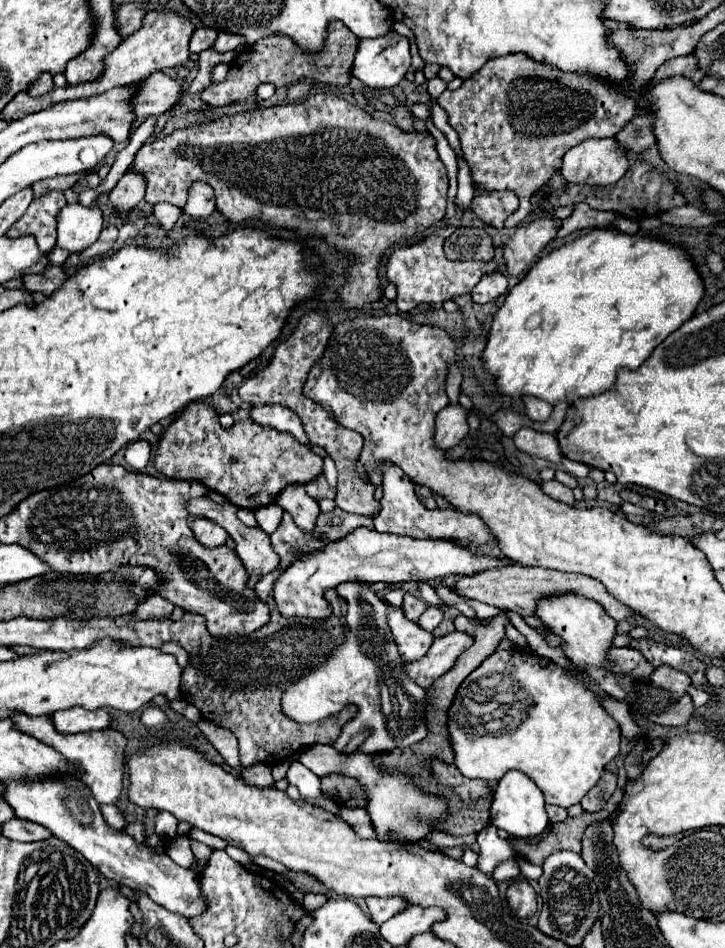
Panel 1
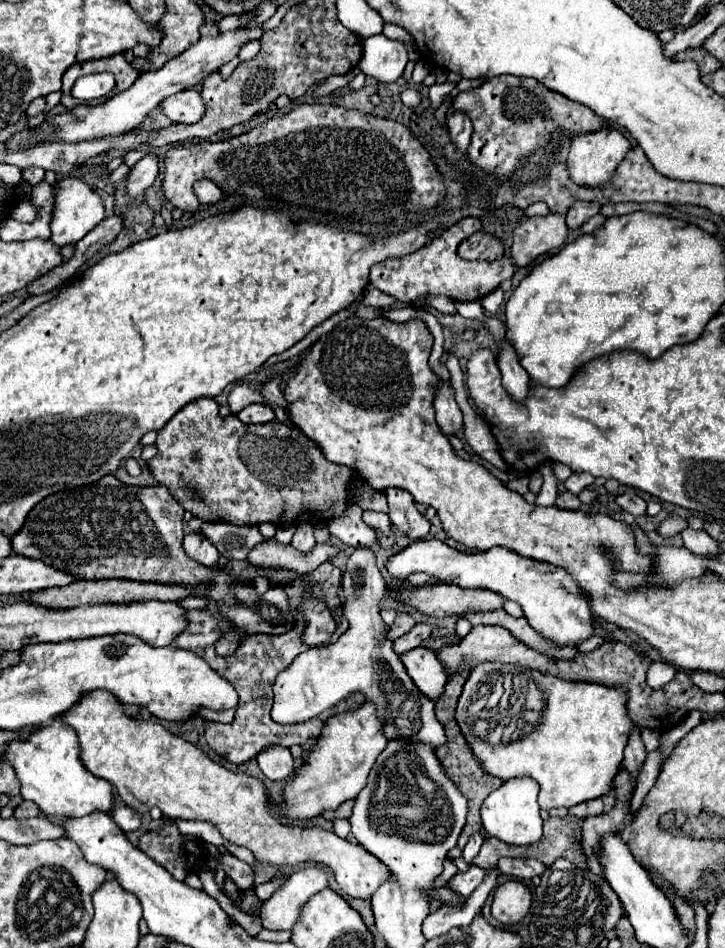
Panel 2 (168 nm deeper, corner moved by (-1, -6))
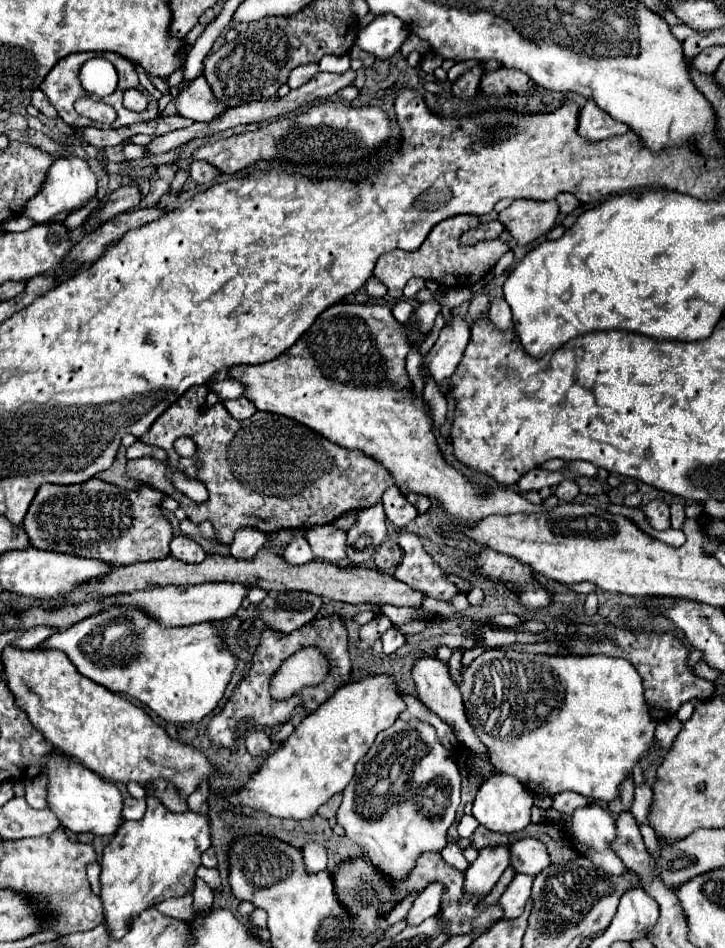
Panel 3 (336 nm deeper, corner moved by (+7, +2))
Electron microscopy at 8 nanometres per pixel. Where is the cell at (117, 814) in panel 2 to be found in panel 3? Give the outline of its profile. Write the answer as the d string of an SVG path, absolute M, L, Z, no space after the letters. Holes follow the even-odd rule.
M126 797L124 799L124 819L142 819L144 811L146 811L146 797L142 799Z

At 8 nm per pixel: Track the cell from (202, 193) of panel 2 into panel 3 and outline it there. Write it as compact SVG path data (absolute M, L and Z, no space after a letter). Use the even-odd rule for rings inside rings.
M192 161L190 165L190 177L198 183L198 185L208 185L220 171L214 169L212 165L208 165L208 161Z

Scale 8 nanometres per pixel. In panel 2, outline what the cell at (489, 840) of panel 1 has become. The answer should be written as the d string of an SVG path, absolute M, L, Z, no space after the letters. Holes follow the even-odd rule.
M470 865L470 869L466 873L458 873L452 877L452 889L464 897L468 897L482 881L484 881L484 873L488 873L486 869L478 867L478 865Z

